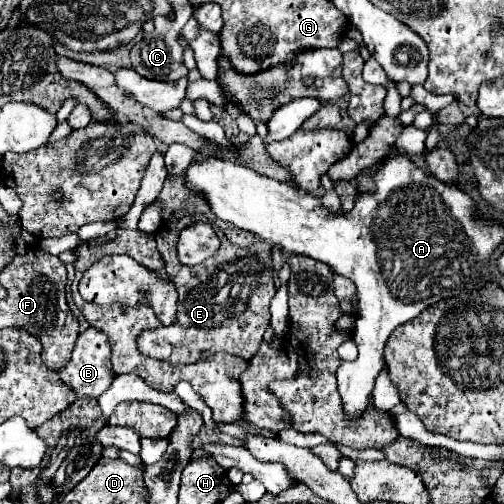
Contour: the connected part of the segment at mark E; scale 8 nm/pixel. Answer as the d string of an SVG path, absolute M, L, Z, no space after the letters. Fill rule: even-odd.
M187 218L163 224L157 232L157 250L165 260L169 278L177 288L177 316L171 326L143 330L137 336L137 348L141 354L167 360L169 364L201 362L213 358L217 352L227 352L243 360L251 360L261 346L263 332L269 326L269 302L275 296L273 268L271 268L271 244L255 242L253 246L239 248L231 244L221 232L221 246L215 256L207 258L199 266L185 266L177 258L177 238L187 228ZM247 286L247 294L243 288Z

